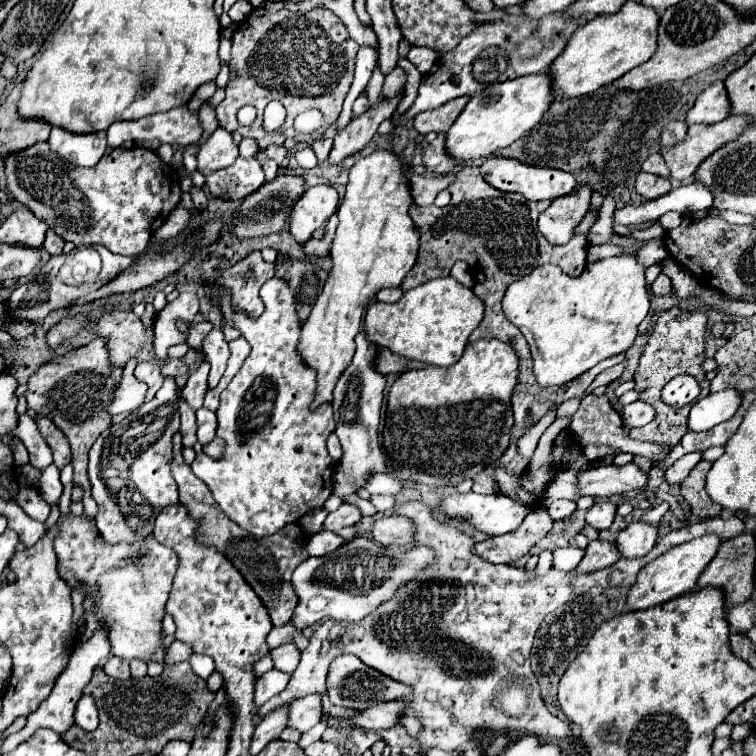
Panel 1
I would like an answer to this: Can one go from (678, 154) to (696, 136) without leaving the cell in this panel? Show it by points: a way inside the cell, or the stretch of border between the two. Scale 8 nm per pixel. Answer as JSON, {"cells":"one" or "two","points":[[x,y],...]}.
{"cells":"one","points":[[687,146]]}

